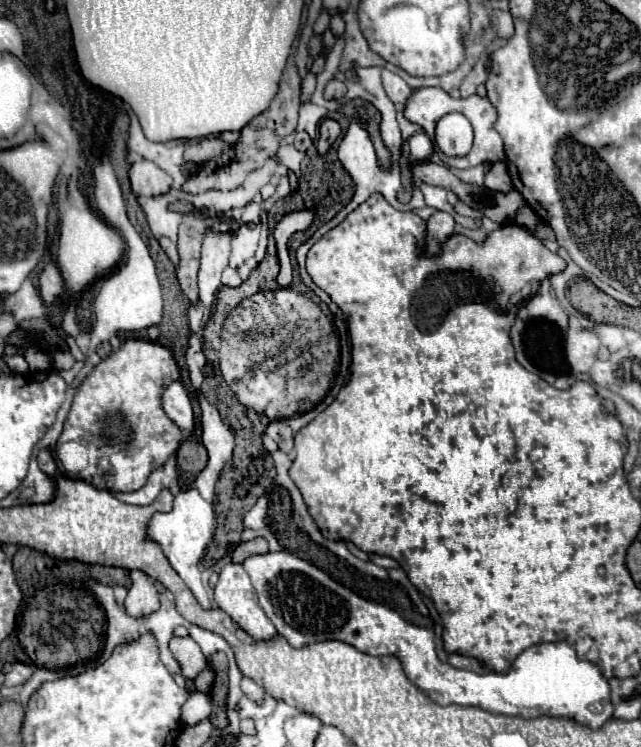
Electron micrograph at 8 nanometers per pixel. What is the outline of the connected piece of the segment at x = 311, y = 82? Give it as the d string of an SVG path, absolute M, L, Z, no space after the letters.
M307 73L303 83L301 83L301 101L309 101L311 95L315 91L315 75L313 73Z

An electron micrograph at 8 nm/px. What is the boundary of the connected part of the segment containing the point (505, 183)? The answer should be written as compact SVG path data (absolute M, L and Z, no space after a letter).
M503 161L491 165L491 169L485 175L485 187L491 191L499 191L499 193L509 193L513 189L507 165Z

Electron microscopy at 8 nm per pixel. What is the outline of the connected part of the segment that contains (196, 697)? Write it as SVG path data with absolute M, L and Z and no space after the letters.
M191 693L189 699L185 701L185 705L181 707L181 721L185 725L197 725L201 721L205 721L211 713L211 701L209 697L205 697L205 693Z

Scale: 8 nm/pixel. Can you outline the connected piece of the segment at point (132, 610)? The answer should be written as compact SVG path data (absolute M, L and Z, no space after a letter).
M129 571L129 577L133 581L127 599L125 599L125 611L131 617L147 617L159 609L159 593L151 579L143 571Z

